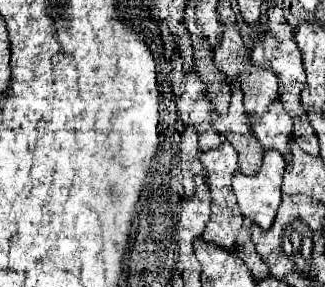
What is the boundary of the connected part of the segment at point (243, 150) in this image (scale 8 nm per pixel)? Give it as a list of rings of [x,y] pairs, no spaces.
[[[253,132],[245,134],[221,134],[221,138],[227,138],[233,148],[239,154],[239,170],[243,174],[255,174],[261,168],[263,160],[263,148],[253,140]]]

